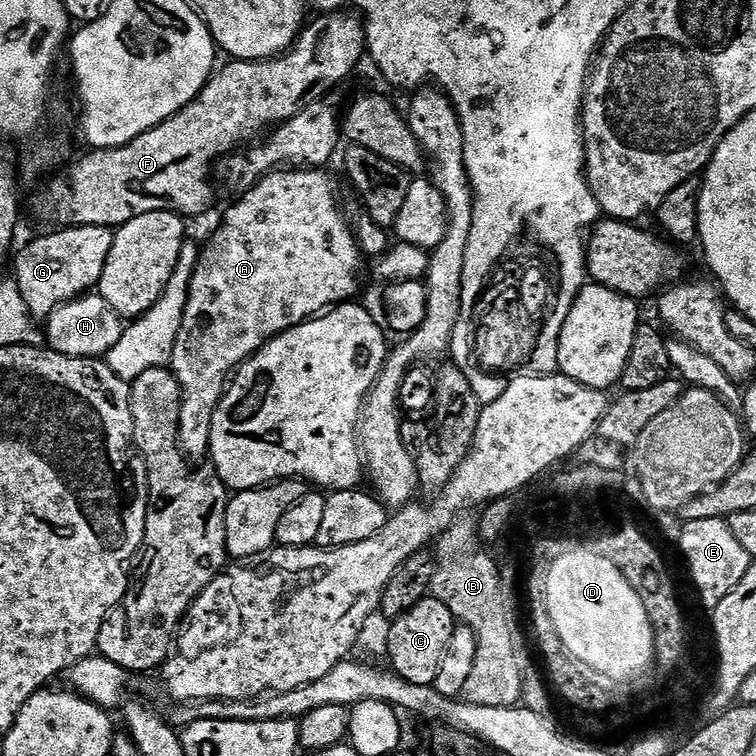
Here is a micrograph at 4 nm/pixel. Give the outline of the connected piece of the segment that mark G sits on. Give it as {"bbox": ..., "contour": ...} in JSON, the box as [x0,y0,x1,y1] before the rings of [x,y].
{"bbox":[14,226,114,322],"contour":[[[64,226],[49,232],[52,232],[49,236],[30,241],[14,256],[14,286],[22,294],[30,314],[40,322],[47,321],[63,304],[91,293],[99,285],[114,235],[113,229],[102,226]]]}

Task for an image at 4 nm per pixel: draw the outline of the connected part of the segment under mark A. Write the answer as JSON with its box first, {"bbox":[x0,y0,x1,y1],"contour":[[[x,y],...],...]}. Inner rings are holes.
{"bbox":[170,166,362,461],"contour":[[[288,166],[283,170],[273,170],[255,181],[256,184],[237,204],[232,204],[224,212],[224,225],[212,236],[208,245],[203,245],[200,261],[196,263],[196,269],[190,282],[188,301],[186,302],[186,314],[182,318],[182,330],[178,330],[178,342],[174,342],[174,354],[170,370],[176,376],[180,384],[180,439],[178,441],[181,452],[189,461],[209,459],[210,430],[214,422],[214,410],[219,406],[220,399],[224,396],[226,385],[230,377],[239,369],[240,365],[250,356],[256,355],[268,341],[283,334],[287,328],[293,328],[311,320],[323,313],[329,306],[339,306],[351,301],[356,292],[356,276],[362,261],[362,249],[356,240],[353,225],[348,224],[340,204],[336,201],[336,184],[332,176],[320,166]]]}

